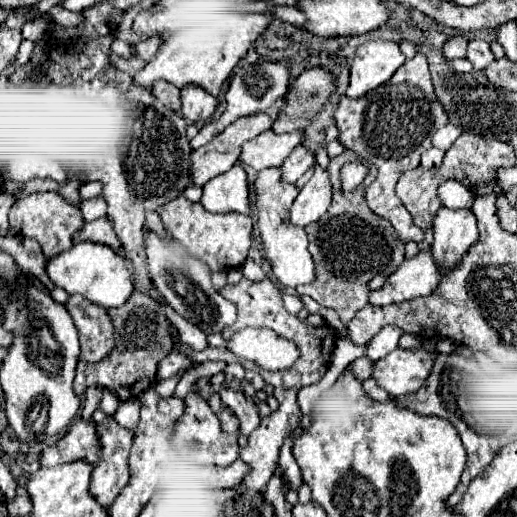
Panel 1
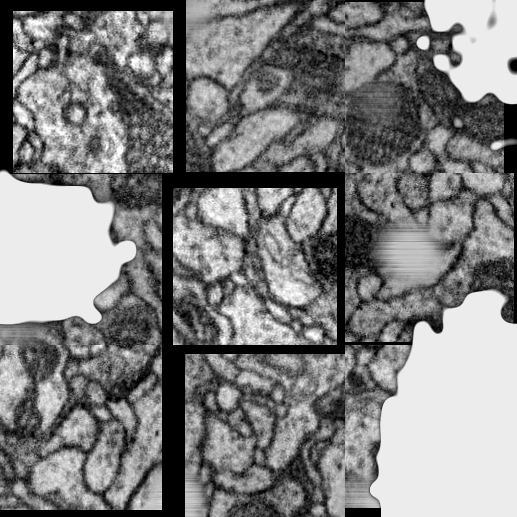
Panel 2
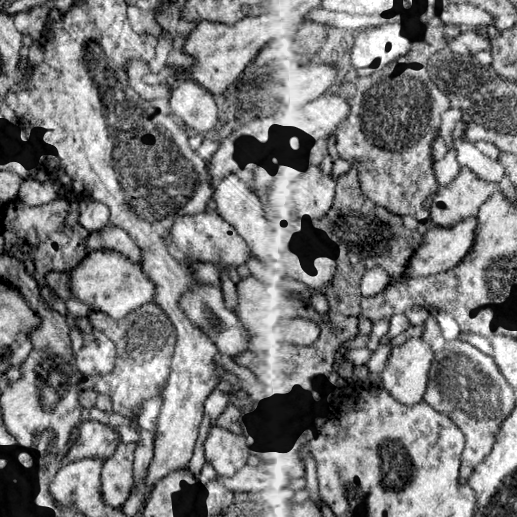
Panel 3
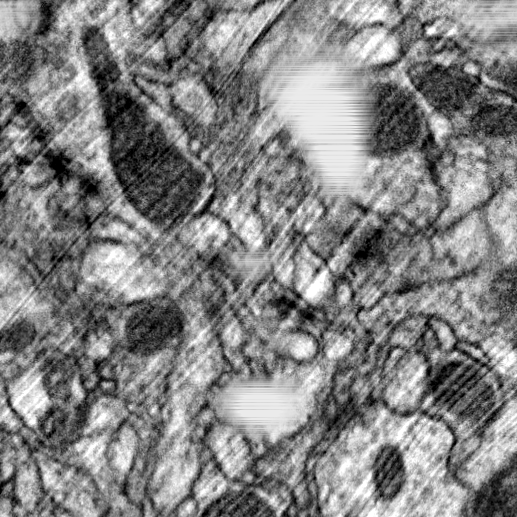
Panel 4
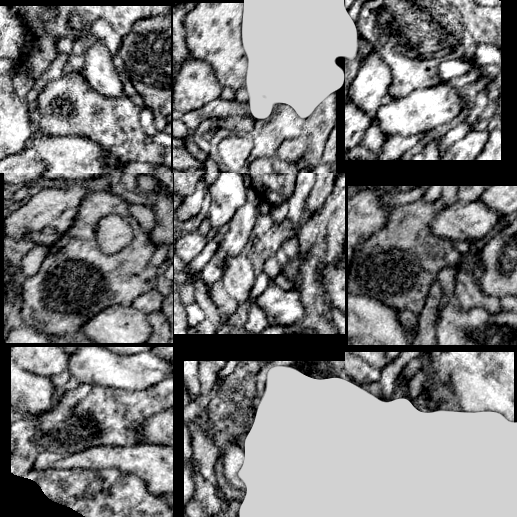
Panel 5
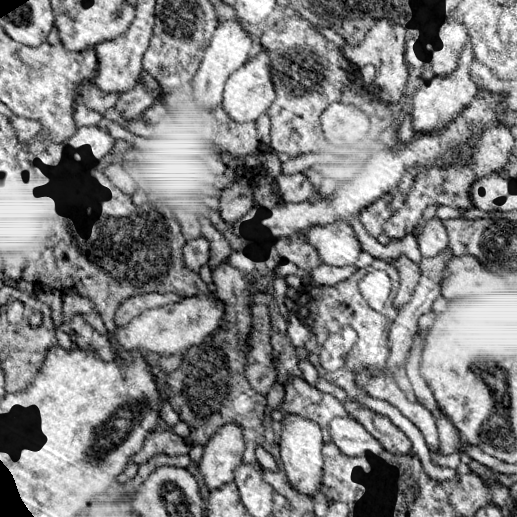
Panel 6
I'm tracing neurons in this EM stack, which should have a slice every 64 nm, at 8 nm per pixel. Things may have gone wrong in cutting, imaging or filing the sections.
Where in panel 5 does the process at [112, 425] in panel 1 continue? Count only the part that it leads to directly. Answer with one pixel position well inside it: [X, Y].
[462, 151]

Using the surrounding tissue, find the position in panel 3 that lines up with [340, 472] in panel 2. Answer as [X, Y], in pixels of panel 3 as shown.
[327, 454]

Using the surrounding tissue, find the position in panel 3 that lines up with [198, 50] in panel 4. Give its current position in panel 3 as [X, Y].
[193, 51]

